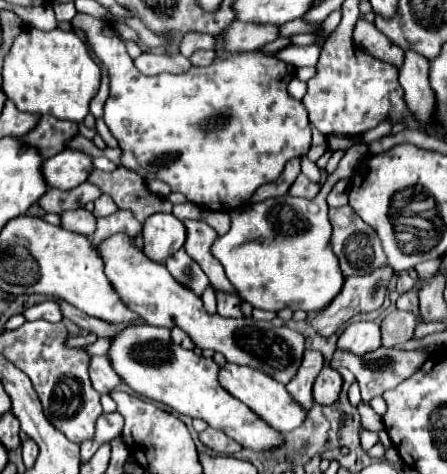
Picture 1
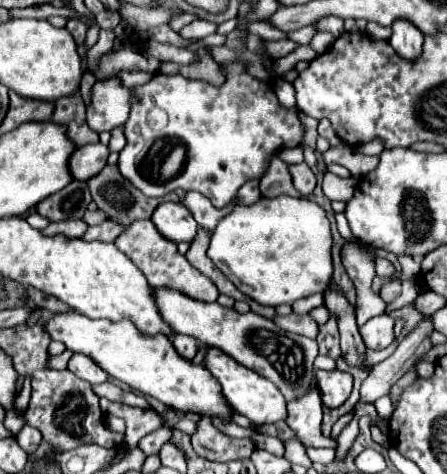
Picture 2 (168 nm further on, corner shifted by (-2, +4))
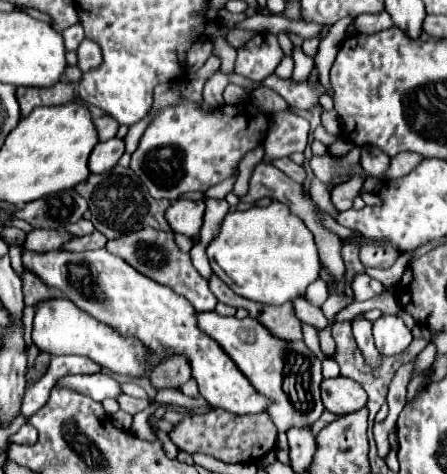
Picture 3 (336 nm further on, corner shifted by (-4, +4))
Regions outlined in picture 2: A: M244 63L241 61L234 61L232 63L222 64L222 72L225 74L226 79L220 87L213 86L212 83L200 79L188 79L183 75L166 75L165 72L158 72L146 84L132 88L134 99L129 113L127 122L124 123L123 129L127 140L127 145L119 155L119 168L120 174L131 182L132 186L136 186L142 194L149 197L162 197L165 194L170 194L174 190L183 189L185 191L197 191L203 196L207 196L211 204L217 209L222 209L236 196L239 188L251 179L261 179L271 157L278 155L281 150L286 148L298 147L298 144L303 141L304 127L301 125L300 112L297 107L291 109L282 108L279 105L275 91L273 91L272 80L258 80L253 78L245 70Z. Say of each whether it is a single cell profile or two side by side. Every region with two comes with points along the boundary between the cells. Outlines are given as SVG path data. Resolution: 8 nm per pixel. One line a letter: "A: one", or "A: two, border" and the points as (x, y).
A: one

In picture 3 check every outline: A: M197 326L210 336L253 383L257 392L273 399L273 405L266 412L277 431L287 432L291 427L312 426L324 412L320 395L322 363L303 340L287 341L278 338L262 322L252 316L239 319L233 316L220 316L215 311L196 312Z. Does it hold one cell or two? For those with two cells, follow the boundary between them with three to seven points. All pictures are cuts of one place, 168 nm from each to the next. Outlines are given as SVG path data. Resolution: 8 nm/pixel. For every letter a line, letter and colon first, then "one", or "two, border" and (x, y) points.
A: one

